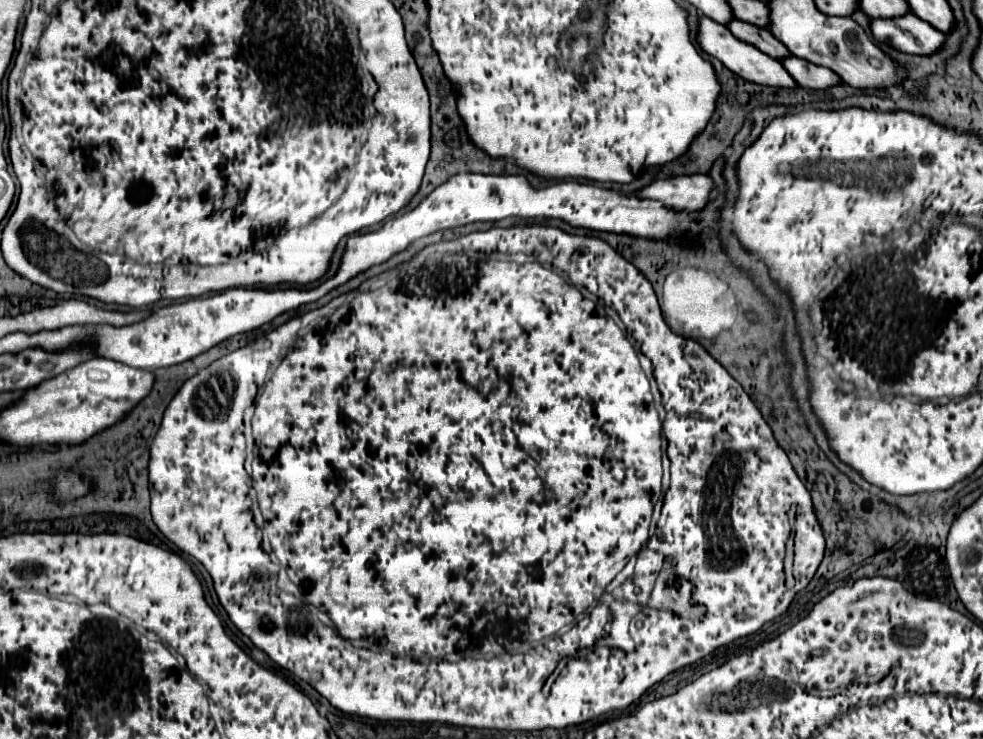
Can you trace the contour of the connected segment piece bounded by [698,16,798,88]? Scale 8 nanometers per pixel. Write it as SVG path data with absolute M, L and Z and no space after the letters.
M700 16L700 32L698 32L698 42L702 46L702 50L714 58L718 58L726 68L730 68L734 74L742 76L748 82L760 84L760 86L774 86L774 88L798 88L796 80L788 74L788 70L784 70L782 62L766 56L764 52L760 52L756 46L738 40L726 26L720 26L716 22L712 22L710 18Z

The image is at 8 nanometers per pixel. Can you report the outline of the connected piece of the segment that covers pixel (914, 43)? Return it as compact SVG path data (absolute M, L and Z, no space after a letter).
M906 14L904 18L888 22L872 20L870 28L876 40L888 42L906 54L936 54L946 44L946 34L914 14Z

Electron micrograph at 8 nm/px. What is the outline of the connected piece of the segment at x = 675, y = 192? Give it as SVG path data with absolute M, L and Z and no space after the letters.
M706 174L678 176L670 180L656 180L654 184L634 192L640 198L658 200L674 210L698 212L710 202L710 194L714 190L714 180Z

